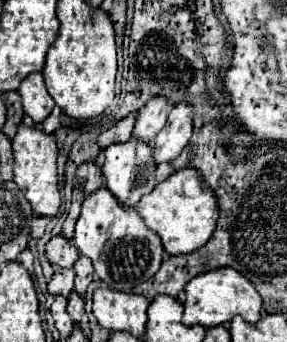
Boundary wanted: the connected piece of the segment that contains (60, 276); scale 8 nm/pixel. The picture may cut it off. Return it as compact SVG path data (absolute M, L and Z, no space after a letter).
M54 269L54 277L48 283L50 295L62 295L68 299L74 285L74 271L72 269Z

